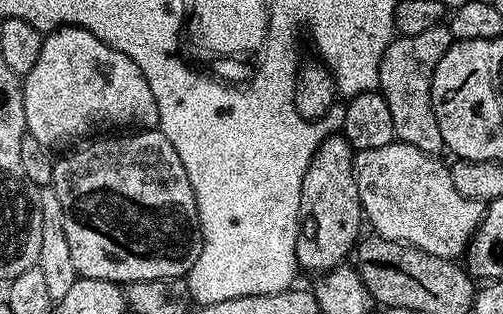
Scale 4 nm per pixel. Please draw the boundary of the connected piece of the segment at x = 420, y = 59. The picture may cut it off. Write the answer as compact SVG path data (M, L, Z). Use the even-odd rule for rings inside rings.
M444 23L423 30L423 34L398 35L387 46L379 66L379 91L391 109L394 137L415 150L423 150L428 156L437 156L445 148L443 134L439 134L439 122L435 122L435 110L431 106L431 82L439 58L447 54L454 38Z

